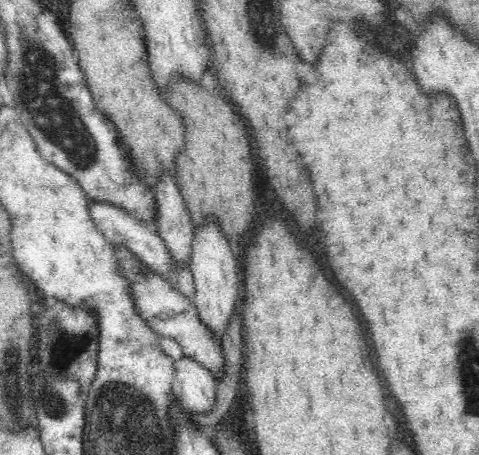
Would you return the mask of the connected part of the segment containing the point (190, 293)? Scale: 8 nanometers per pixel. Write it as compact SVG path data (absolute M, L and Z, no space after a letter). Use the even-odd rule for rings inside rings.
M88 200L88 212L94 221L96 228L105 236L105 239L112 245L124 245L138 256L142 262L151 268L153 272L163 275L174 289L187 297L193 297L195 292L195 284L191 268L186 263L178 263L174 261L174 257L170 255L166 243L158 234L156 224L144 224L137 218L130 216L125 210L104 202L103 200Z

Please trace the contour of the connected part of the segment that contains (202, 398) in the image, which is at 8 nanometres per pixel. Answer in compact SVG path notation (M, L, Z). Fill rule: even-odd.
M190 357L179 358L174 365L178 402L194 414L213 412L219 387L213 374Z

